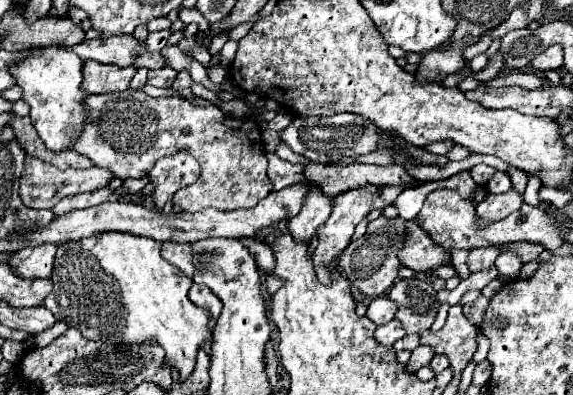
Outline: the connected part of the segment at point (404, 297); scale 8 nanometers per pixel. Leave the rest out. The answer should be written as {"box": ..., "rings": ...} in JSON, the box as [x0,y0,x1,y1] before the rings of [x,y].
{"box":[388,279,440,333],"rings":[[[398,279],[388,297],[398,303],[396,319],[402,321],[406,333],[430,329],[440,309],[436,291],[422,279]]]}

